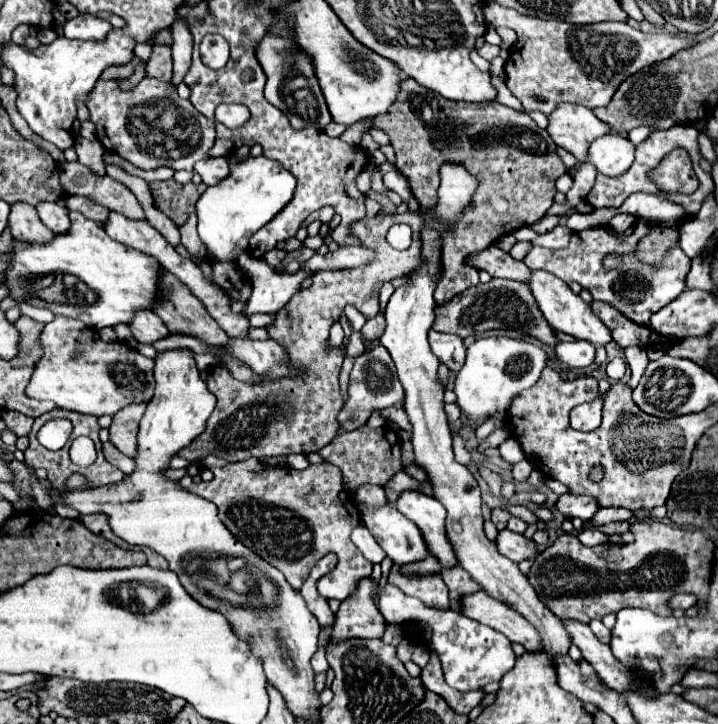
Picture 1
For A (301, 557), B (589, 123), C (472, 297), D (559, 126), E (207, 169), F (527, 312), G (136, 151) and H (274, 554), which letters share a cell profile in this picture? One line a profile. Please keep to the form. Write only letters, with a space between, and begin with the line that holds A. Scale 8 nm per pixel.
A H
B D
C F
E
G

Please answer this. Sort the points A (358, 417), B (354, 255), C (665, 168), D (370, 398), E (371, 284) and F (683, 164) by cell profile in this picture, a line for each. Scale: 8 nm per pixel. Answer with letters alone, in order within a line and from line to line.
A D
B
C F
E

